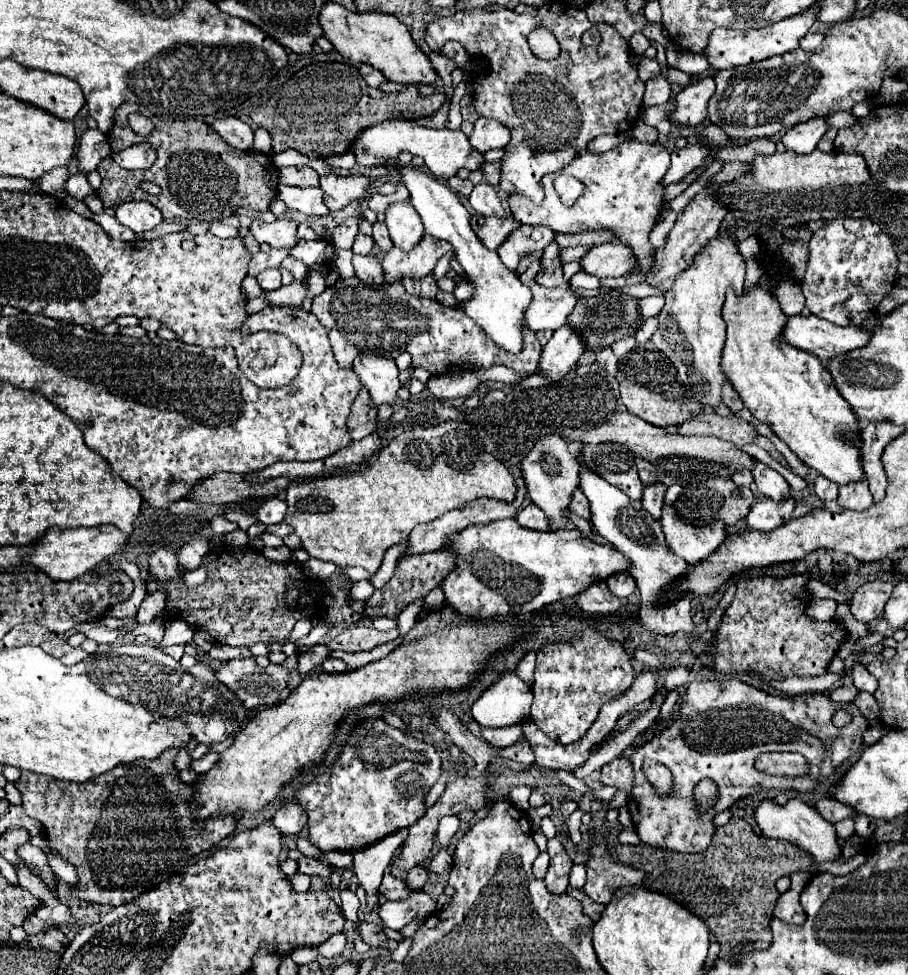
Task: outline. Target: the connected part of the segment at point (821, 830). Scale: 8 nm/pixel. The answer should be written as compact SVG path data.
M764 800L756 808L756 822L764 836L778 838L778 840L790 840L790 844L798 844L802 852L808 852L812 856L814 864L832 862L842 854L834 824L824 820L820 812L814 812L814 808L804 804L802 800L790 800L786 806L778 806L774 800Z

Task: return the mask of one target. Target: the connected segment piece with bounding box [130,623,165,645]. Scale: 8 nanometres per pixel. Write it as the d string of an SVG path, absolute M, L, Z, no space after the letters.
M135 624L134 628L130 632L133 636L146 635L152 643L159 645L164 636L164 628L158 626L158 624Z

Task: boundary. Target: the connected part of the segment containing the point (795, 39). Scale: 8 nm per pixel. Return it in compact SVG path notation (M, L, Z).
M816 2L814 8L808 8L808 12L796 14L792 18L768 24L760 30L732 30L732 28L716 28L710 34L710 44L704 50L704 54L708 56L708 62L712 68L722 70L722 68L736 68L742 64L752 64L752 62L760 62L766 58L772 58L776 54L786 54L798 48L800 38L818 22L816 16L820 14L820 4Z

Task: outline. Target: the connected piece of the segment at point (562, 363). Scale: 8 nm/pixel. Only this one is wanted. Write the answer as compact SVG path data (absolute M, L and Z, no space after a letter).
M562 326L552 334L550 342L542 348L536 372L548 380L558 382L574 368L582 352L584 344L578 338L578 334L572 328Z

